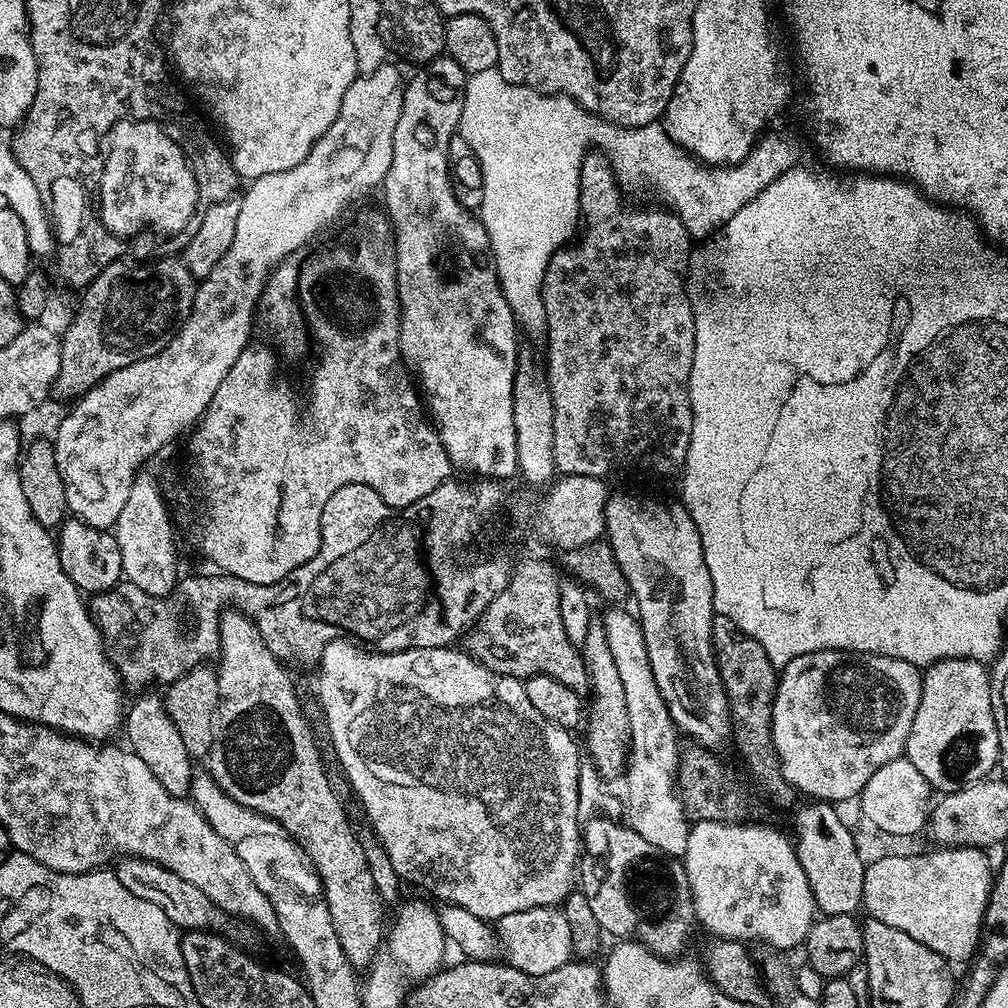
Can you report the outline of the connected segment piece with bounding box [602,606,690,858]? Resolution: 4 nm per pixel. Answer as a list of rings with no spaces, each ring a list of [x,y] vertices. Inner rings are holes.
[[[612,606],[602,617],[606,642],[610,642],[614,663],[618,665],[618,675],[622,678],[626,693],[626,714],[630,714],[632,743],[626,768],[628,793],[622,796],[623,811],[629,828],[642,834],[646,842],[658,846],[658,850],[668,856],[680,858],[686,850],[690,827],[690,817],[684,810],[676,787],[676,771],[680,768],[682,755],[681,737],[658,690],[658,682],[654,682],[654,670],[650,670],[646,638],[640,629],[639,619],[629,612],[624,606]]]

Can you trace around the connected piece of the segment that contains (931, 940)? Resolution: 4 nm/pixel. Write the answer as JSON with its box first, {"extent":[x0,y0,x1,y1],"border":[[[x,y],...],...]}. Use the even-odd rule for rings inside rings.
{"extent":[863,846,994,965],"border":[[[944,846],[940,852],[924,852],[921,856],[880,856],[865,870],[863,907],[871,919],[882,922],[885,928],[902,930],[922,946],[934,950],[953,965],[967,965],[976,956],[982,940],[984,913],[992,892],[994,864],[988,861],[987,851],[976,846]]]}

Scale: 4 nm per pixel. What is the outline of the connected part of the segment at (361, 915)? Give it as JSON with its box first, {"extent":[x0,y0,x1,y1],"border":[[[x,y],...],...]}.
{"extent":[206,610,386,970],"border":[[[225,610],[220,614],[220,650],[218,653],[218,690],[220,691],[220,710],[216,714],[216,741],[206,757],[206,772],[212,776],[223,792],[244,807],[248,807],[258,814],[266,815],[274,821],[278,821],[290,835],[296,839],[298,846],[310,858],[310,862],[318,870],[320,875],[320,886],[322,889],[322,903],[330,910],[330,918],[334,922],[334,930],[338,933],[338,942],[342,942],[342,950],[346,950],[346,958],[357,970],[367,970],[372,967],[372,961],[376,959],[376,953],[382,947],[382,941],[386,936],[386,920],[384,924],[384,911],[386,905],[382,897],[379,896],[378,887],[375,886],[373,875],[370,874],[370,866],[367,865],[365,851],[362,850],[361,843],[355,838],[356,828],[353,821],[348,821],[348,816],[344,813],[344,804],[336,797],[336,792],[332,789],[332,784],[328,781],[328,774],[324,770],[324,762],[320,758],[320,752],[316,749],[316,742],[312,738],[312,728],[308,725],[308,720],[304,717],[304,708],[300,705],[300,700],[296,697],[296,690],[292,686],[292,680],[288,677],[288,672],[283,663],[277,660],[271,650],[262,642],[262,634],[258,626],[243,612],[235,610]]]}

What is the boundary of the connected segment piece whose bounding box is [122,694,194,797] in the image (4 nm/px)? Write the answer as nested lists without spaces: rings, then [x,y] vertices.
[[[140,694],[136,701],[129,703],[126,708],[126,715],[122,720],[122,732],[128,735],[127,747],[150,766],[150,774],[162,782],[162,790],[166,790],[175,796],[187,797],[191,790],[194,775],[193,757],[189,756],[182,737],[170,722],[170,714],[166,710],[163,699],[159,695]]]

